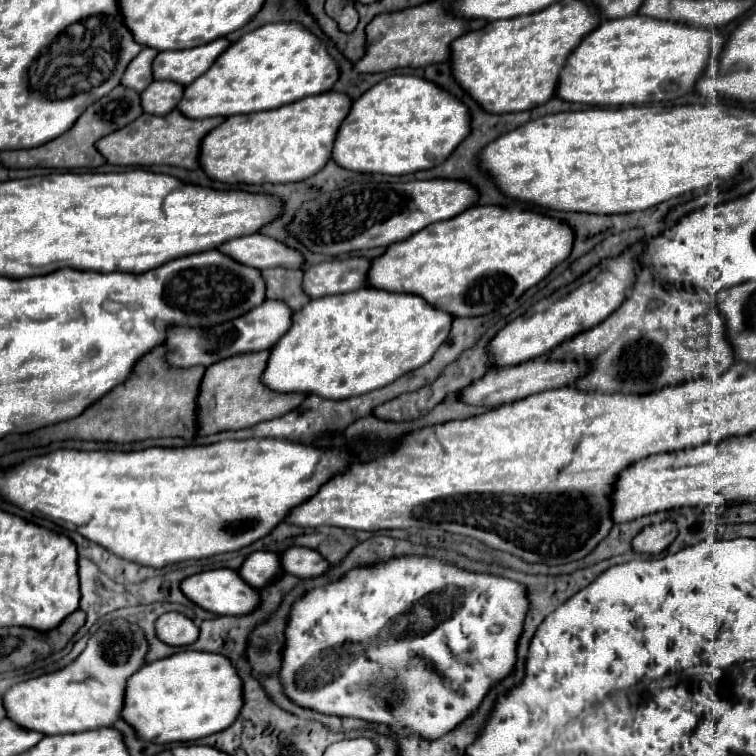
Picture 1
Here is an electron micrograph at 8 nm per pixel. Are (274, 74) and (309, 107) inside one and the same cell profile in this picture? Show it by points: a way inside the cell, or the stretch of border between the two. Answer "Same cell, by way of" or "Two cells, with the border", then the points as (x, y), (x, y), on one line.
Two cells, with the border (225, 119), (230, 116), (250, 115), (266, 110), (275, 110), (276, 108), (293, 104), (298, 100), (303, 100), (308, 96), (331, 91)

